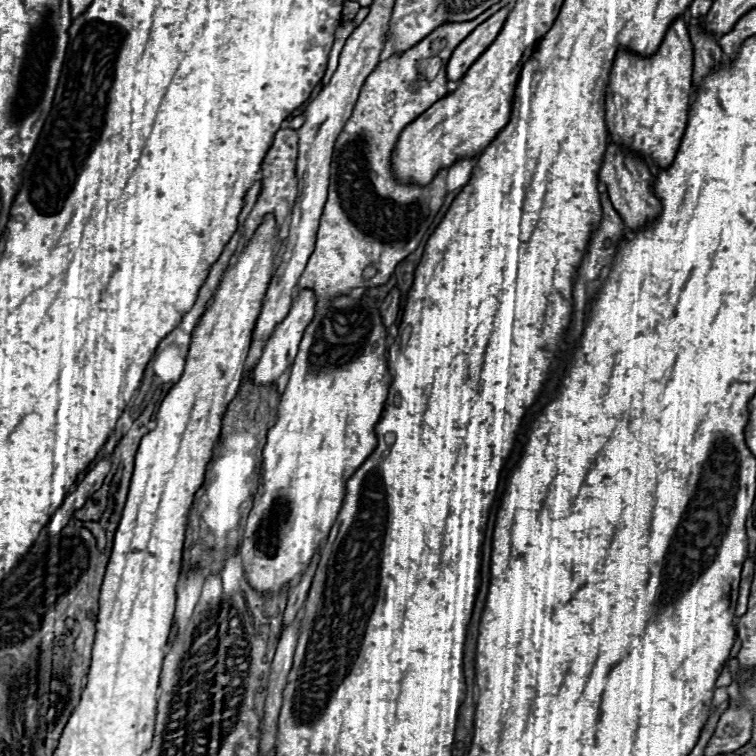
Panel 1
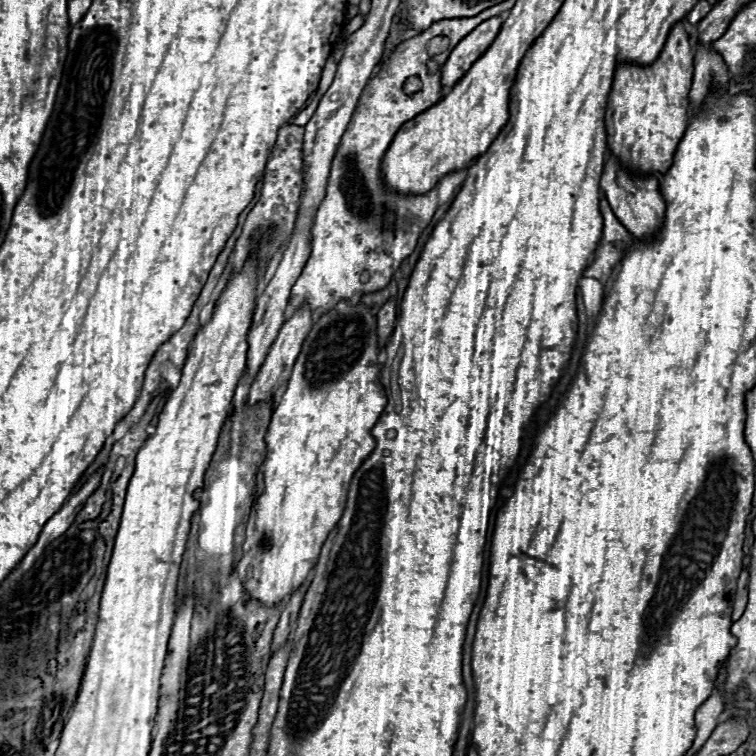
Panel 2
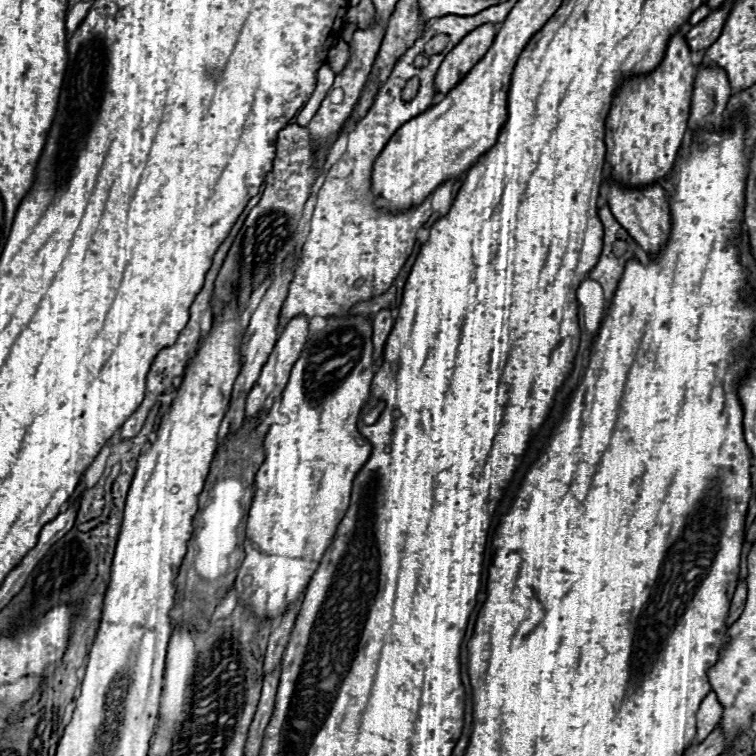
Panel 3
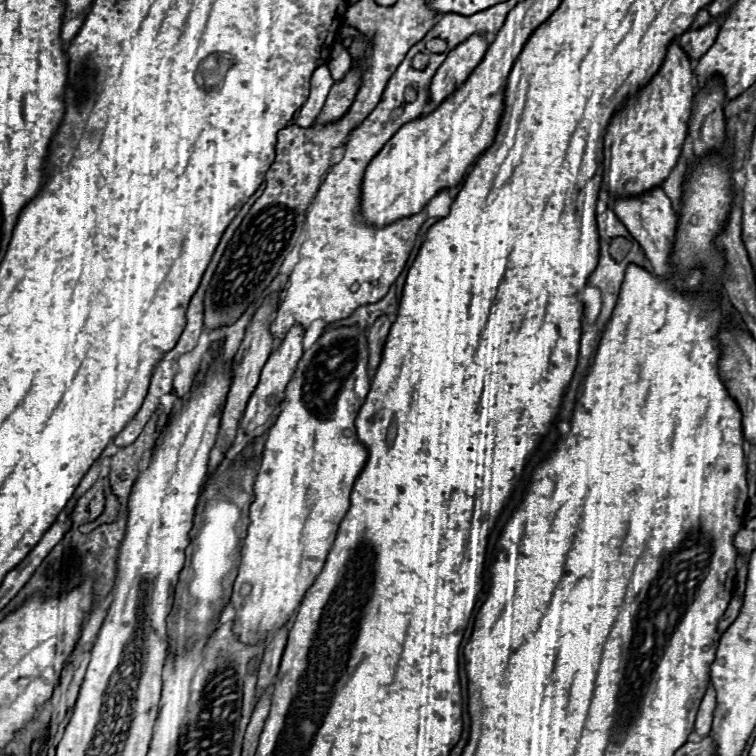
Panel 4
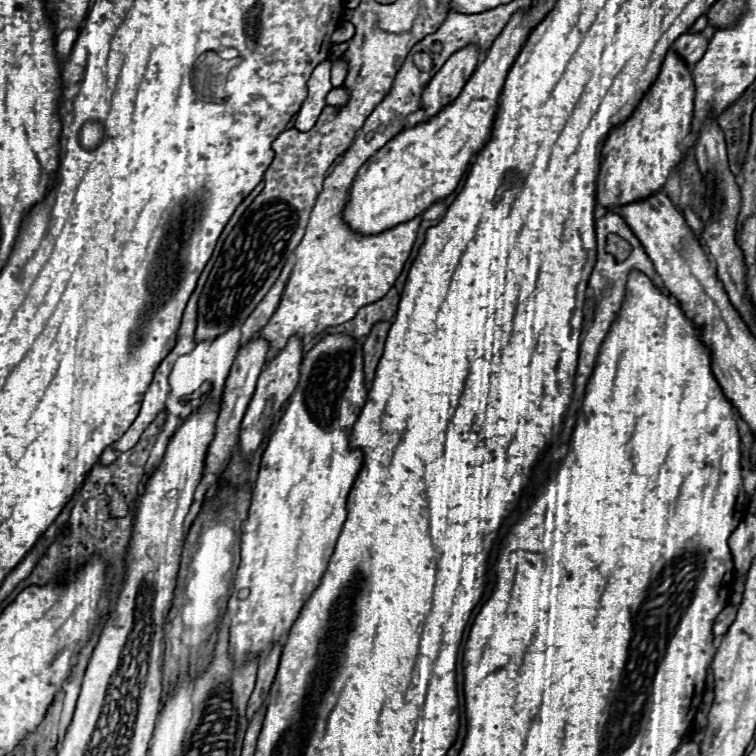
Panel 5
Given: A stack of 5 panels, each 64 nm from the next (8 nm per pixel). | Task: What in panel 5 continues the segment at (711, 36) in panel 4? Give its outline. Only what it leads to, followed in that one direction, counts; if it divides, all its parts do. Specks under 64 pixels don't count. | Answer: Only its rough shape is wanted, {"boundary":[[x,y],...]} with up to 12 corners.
{"boundary":[[704,32],[682,34],[674,50],[688,66],[704,56]]}

